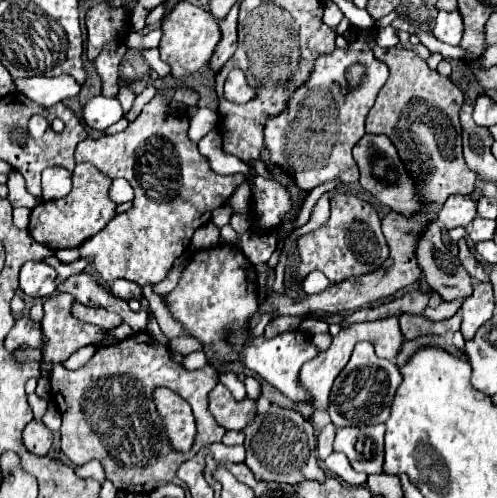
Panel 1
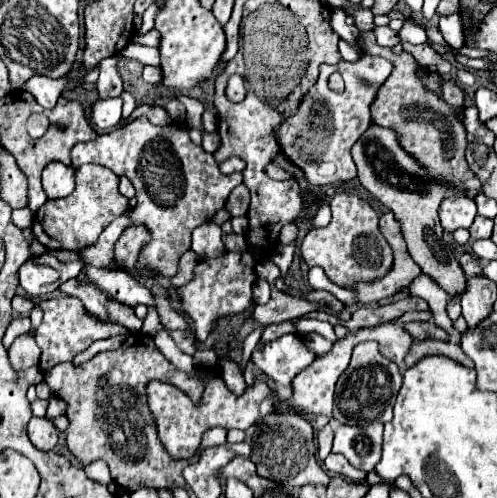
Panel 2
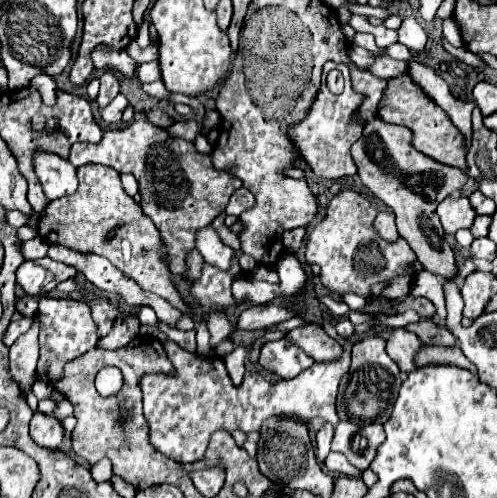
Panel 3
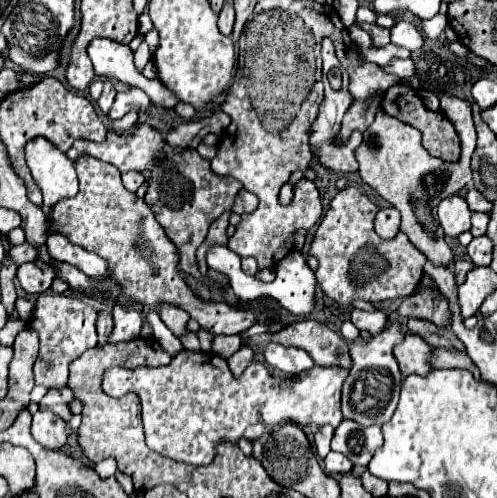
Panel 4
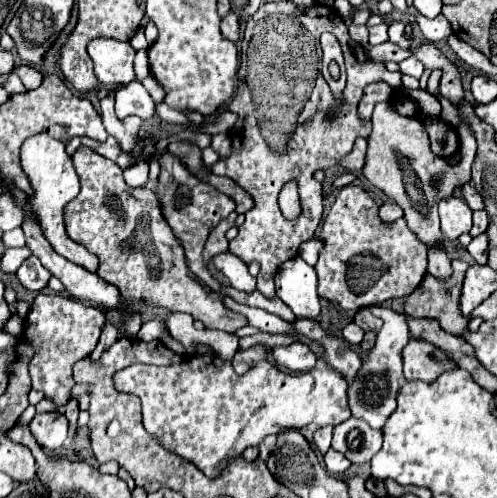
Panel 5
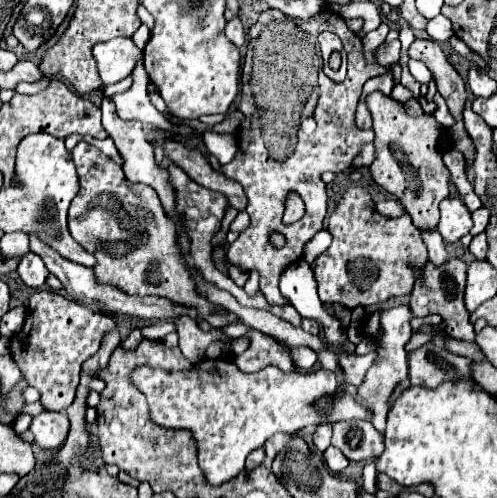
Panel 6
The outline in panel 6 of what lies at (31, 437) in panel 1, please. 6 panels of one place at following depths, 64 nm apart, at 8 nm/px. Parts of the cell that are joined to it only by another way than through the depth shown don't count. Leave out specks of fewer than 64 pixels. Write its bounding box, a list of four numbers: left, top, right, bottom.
[30,412,68,448]

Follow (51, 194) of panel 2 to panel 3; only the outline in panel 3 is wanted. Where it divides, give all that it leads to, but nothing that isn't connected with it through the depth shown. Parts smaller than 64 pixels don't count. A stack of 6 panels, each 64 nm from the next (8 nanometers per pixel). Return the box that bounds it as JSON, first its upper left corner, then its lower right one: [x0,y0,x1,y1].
[34,152,78,200]

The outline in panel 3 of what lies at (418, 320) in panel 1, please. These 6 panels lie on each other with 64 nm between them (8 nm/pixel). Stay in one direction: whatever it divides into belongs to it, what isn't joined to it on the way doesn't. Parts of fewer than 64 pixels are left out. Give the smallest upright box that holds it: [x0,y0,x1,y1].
[406,320,456,346]

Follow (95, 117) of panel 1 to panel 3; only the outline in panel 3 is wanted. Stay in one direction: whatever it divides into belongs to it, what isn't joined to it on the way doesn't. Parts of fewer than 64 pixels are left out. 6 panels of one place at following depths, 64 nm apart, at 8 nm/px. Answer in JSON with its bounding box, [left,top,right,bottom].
[100,94,130,124]

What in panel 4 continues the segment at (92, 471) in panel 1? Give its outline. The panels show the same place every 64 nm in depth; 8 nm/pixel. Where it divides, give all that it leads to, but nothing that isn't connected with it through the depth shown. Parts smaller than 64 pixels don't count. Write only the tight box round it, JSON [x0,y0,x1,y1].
[94,460,116,478]

